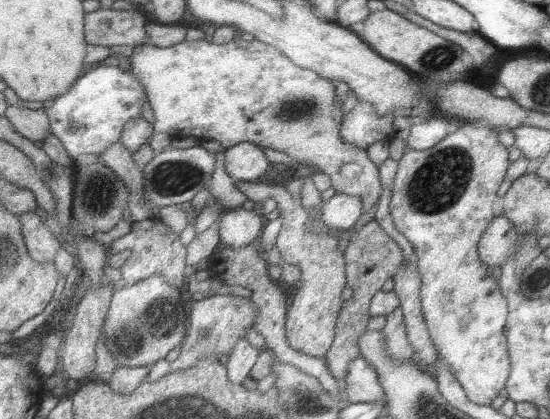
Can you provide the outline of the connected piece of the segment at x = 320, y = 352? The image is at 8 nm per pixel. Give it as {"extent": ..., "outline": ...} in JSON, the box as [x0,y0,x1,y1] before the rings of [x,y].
{"extent":[235,182,347,358],"outline":[[[235,182],[235,188],[243,192],[249,200],[255,204],[261,204],[269,198],[277,202],[279,218],[283,220],[279,236],[277,236],[277,250],[283,258],[283,264],[293,264],[299,268],[301,274],[301,286],[297,288],[295,296],[291,296],[289,308],[287,308],[287,318],[285,318],[285,330],[287,330],[287,342],[293,350],[303,352],[307,356],[323,358],[327,350],[331,348],[335,340],[335,326],[337,326],[337,314],[343,306],[343,300],[339,292],[347,286],[345,278],[345,256],[337,248],[337,230],[333,234],[317,234],[309,228],[307,222],[319,220],[321,222],[321,202],[313,206],[311,210],[303,208],[301,196],[291,196],[285,188],[273,186],[273,184],[263,184],[263,182]]]}

